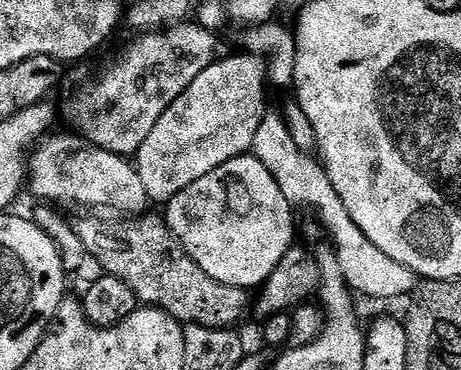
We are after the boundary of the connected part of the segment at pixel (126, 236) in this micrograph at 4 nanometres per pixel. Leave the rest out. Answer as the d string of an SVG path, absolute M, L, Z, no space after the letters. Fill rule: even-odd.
M88 213L85 219L75 220L76 236L82 241L84 251L87 254L98 257L105 275L113 275L121 279L141 304L156 307L165 311L170 317L174 317L181 325L194 324L213 328L235 328L236 322L249 314L249 292L243 287L234 285L222 285L222 281L214 281L210 273L202 270L202 265L194 261L186 253L186 249L174 237L174 233L168 227L163 218L160 219L153 213L145 213L139 217L124 217L120 223L111 223L108 219L95 219L95 214Z

